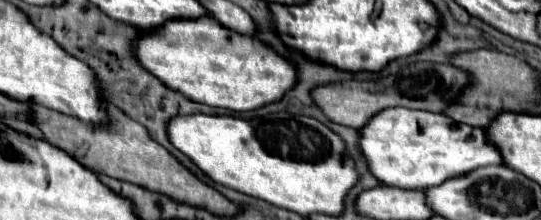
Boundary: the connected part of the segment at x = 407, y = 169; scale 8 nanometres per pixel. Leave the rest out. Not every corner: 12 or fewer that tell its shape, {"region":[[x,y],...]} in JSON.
{"region":[[393,107],[361,129],[383,185],[503,163],[485,129]]}

